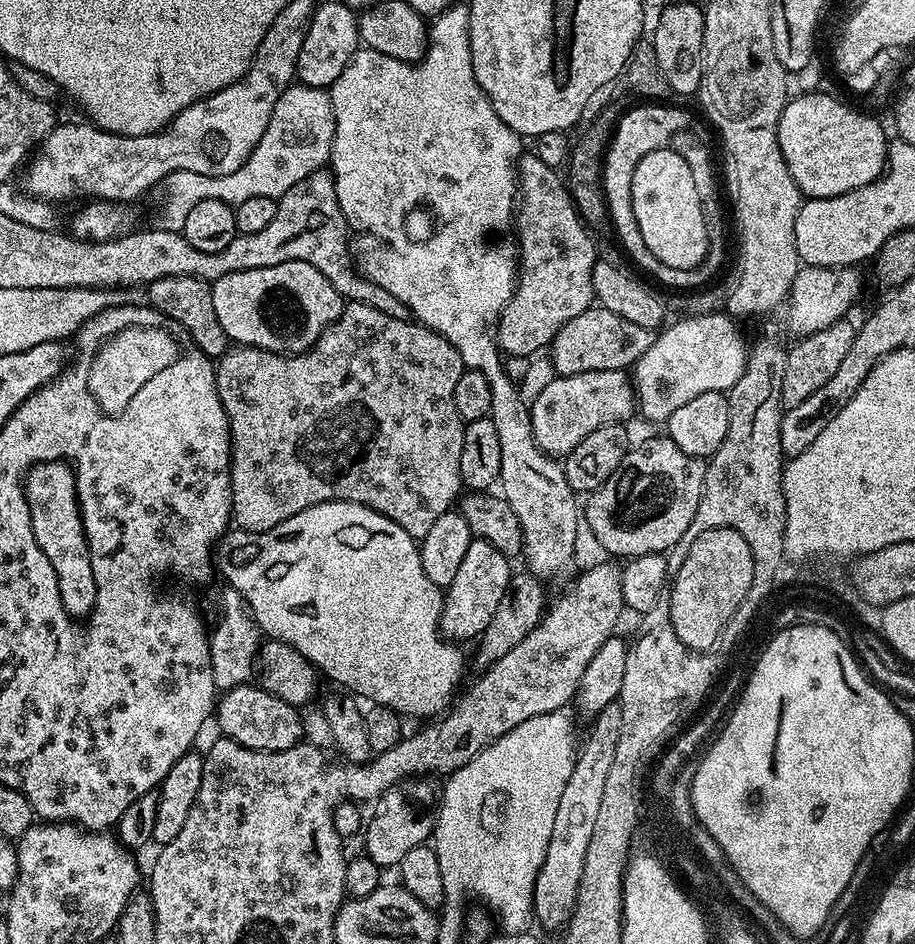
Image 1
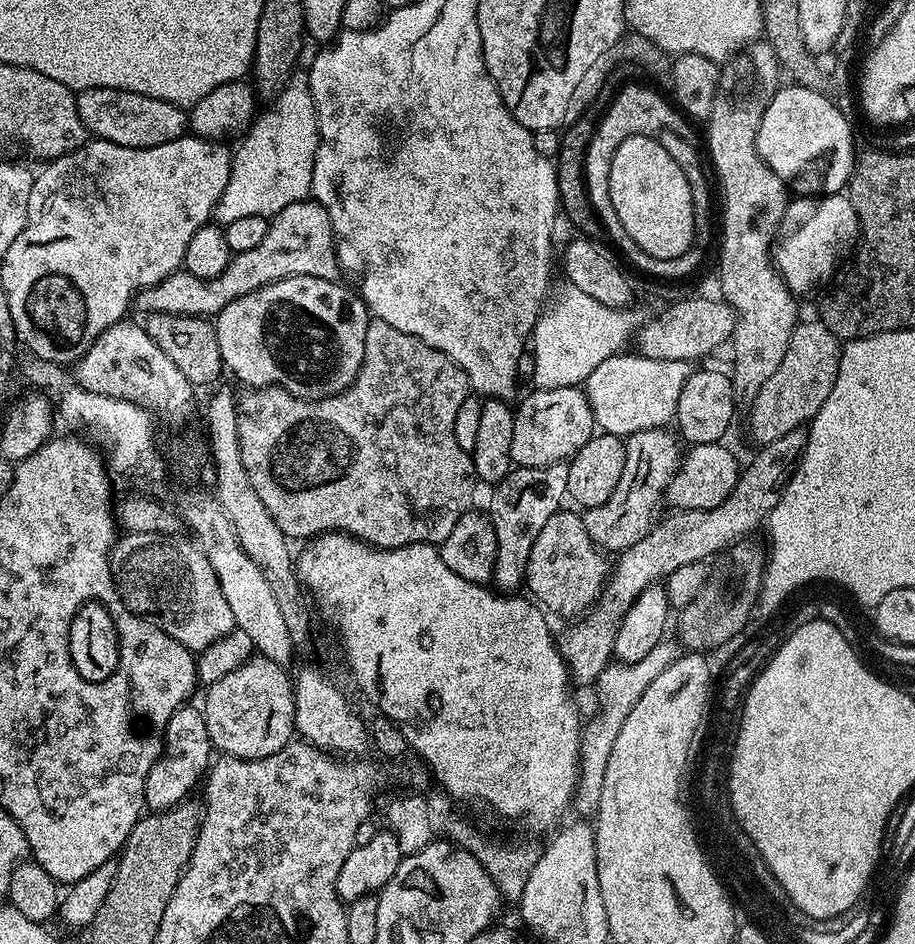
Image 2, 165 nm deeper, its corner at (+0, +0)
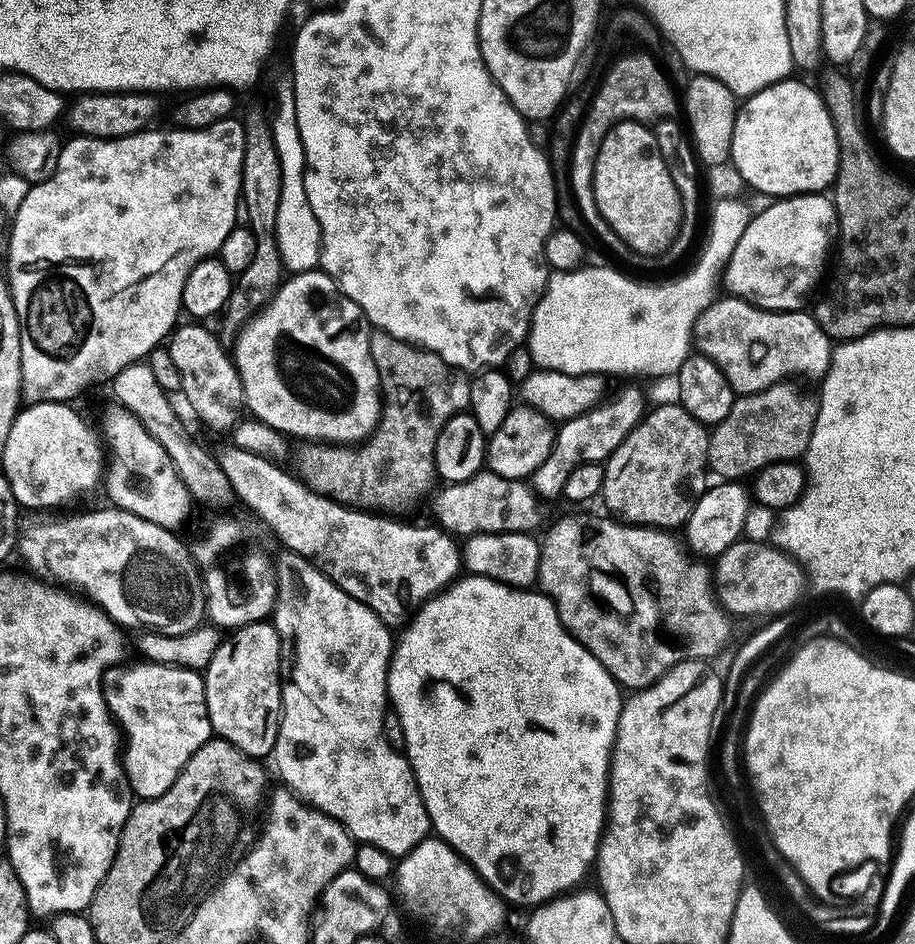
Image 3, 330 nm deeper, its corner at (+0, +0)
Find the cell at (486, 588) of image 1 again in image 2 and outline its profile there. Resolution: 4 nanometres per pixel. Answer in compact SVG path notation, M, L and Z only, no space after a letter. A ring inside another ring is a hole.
M551 464L545 468L513 467L491 489L486 515L492 521L496 539L496 565L492 571L491 583L501 593L512 594L525 583L524 571L530 558L530 546L538 536L538 530L550 522L552 515L561 511L568 491L568 465ZM497 584L497 585L496 585ZM500 587L500 588L499 588Z

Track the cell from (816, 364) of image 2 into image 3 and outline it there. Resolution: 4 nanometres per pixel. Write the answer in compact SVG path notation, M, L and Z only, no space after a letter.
M781 382L778 384L772 384L769 388L762 390L761 392L756 392L752 396L741 396L737 395L736 401L730 406L730 414L726 414L726 418L722 418L722 422L718 422L711 429L710 435L708 437L708 466L713 473L716 472L717 477L723 478L728 482L736 482L741 478L740 476L751 477L753 474L762 471L767 464L777 464L783 460L791 460L793 462L799 461L806 449L810 446L810 434L814 430L814 422L816 421L816 415L818 414L818 400L815 395L803 396L798 389L792 385L792 382Z

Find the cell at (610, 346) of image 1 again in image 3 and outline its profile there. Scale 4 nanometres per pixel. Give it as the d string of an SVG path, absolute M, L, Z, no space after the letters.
M729 295L727 299L718 298L709 308L702 310L692 327L692 343L699 355L713 360L722 374L726 374L726 382L730 382L733 392L741 396L752 396L772 384L781 383L785 377L792 378L795 372L800 376L816 378L823 377L827 372L834 344L811 311L771 312L765 308L755 308L733 295Z

